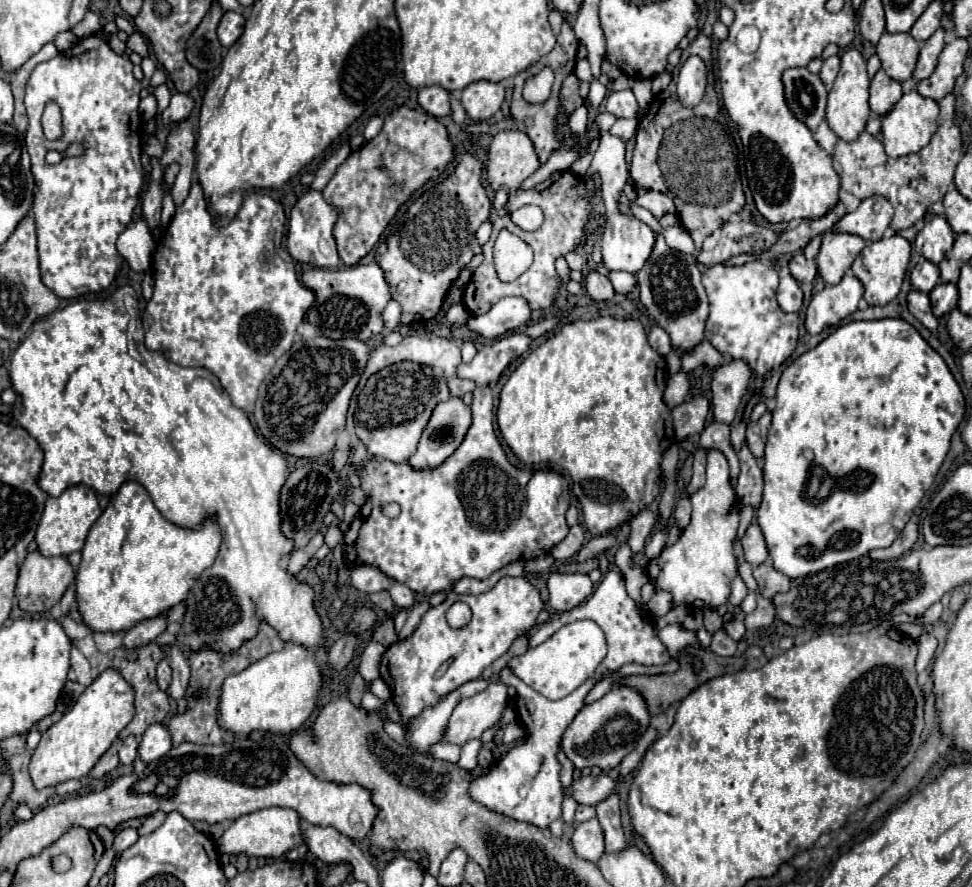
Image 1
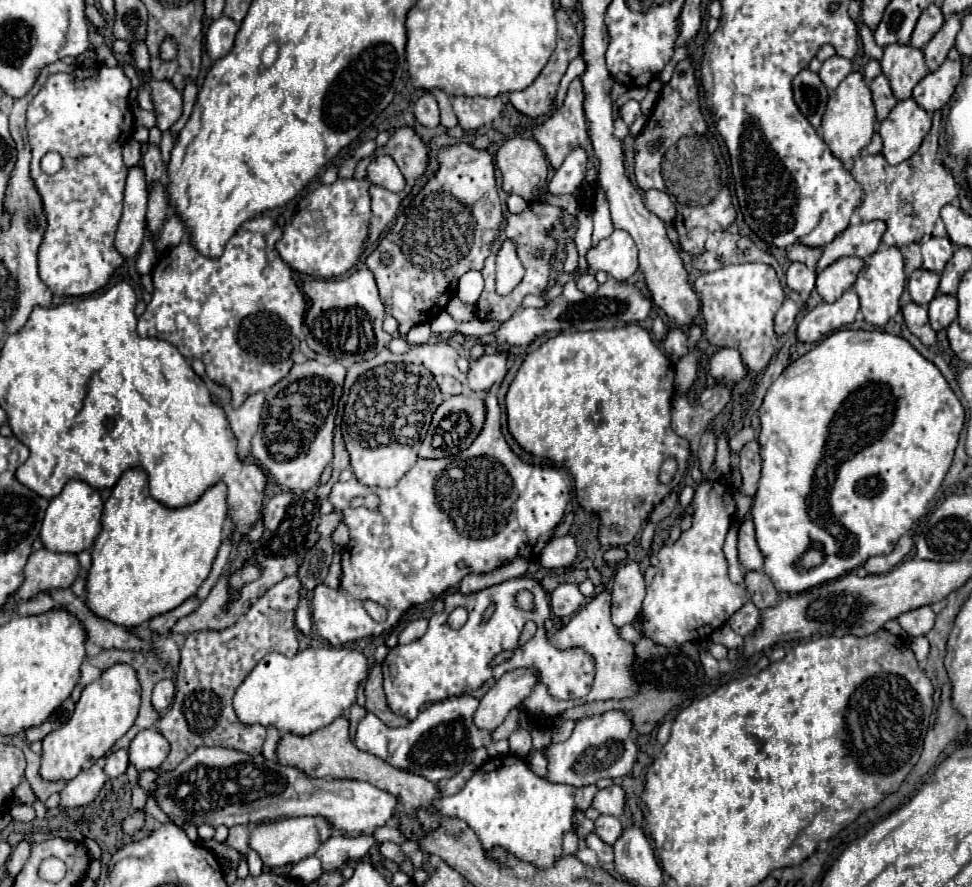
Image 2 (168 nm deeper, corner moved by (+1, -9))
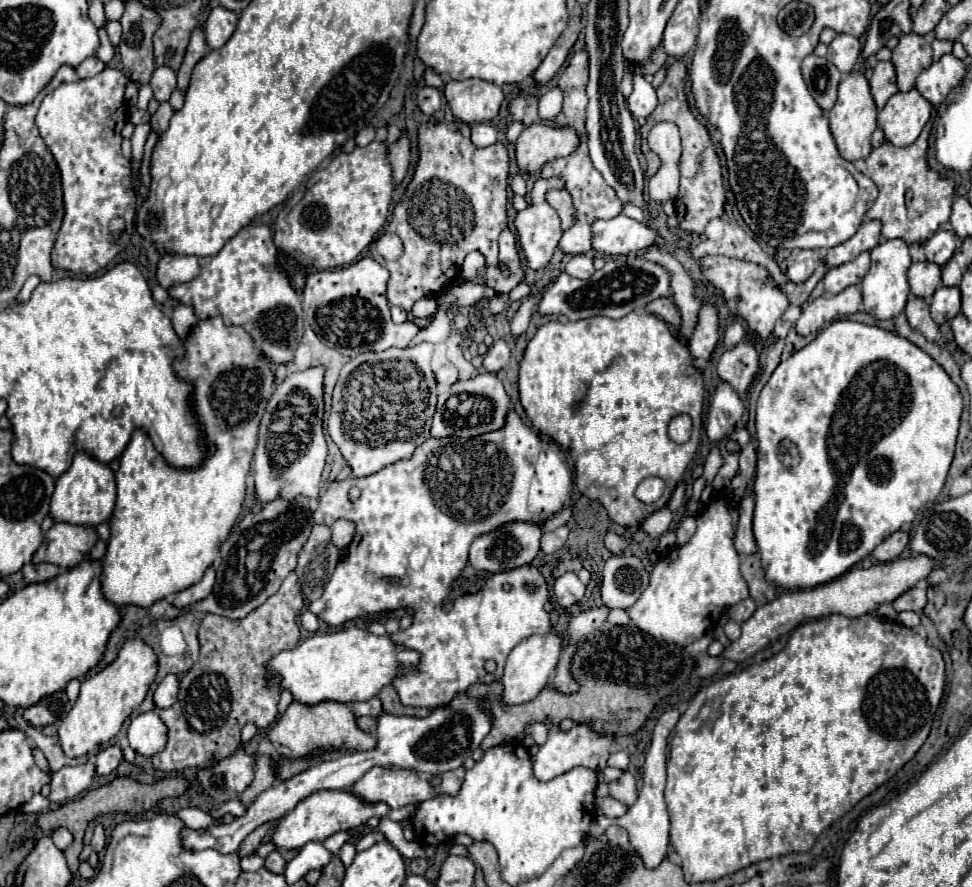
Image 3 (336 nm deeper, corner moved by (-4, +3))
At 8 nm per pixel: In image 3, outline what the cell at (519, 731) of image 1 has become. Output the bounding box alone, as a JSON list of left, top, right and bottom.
[527,722,549,746]

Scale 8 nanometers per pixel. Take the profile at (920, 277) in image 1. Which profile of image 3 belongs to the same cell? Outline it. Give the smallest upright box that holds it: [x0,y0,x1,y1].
[909,262,941,300]

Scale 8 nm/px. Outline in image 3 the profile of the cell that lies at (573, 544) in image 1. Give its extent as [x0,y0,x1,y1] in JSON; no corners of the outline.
[541,526,569,554]

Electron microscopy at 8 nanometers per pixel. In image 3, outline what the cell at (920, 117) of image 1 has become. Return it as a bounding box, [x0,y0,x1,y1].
[877,88,931,146]

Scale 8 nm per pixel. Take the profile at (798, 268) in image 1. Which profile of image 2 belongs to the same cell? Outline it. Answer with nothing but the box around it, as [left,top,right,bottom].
[786,262,816,292]

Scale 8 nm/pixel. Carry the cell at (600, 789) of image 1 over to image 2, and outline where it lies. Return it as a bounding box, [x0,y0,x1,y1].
[592,786,624,816]

